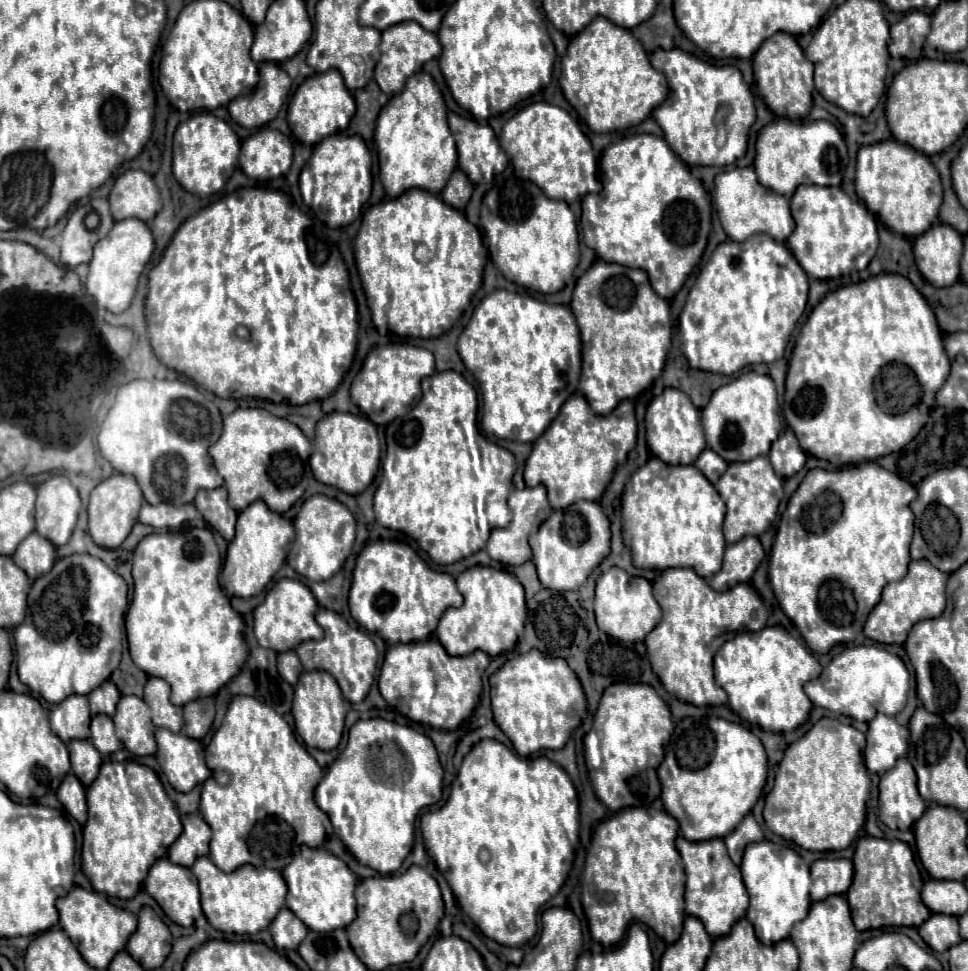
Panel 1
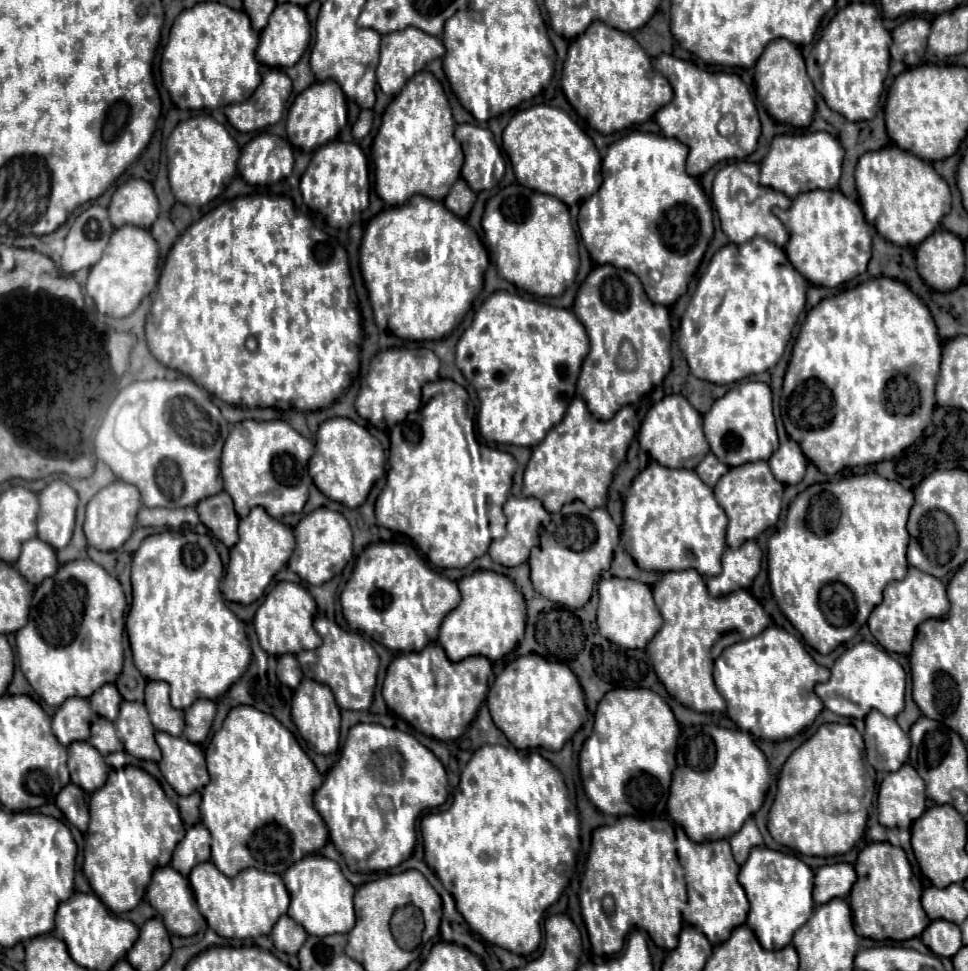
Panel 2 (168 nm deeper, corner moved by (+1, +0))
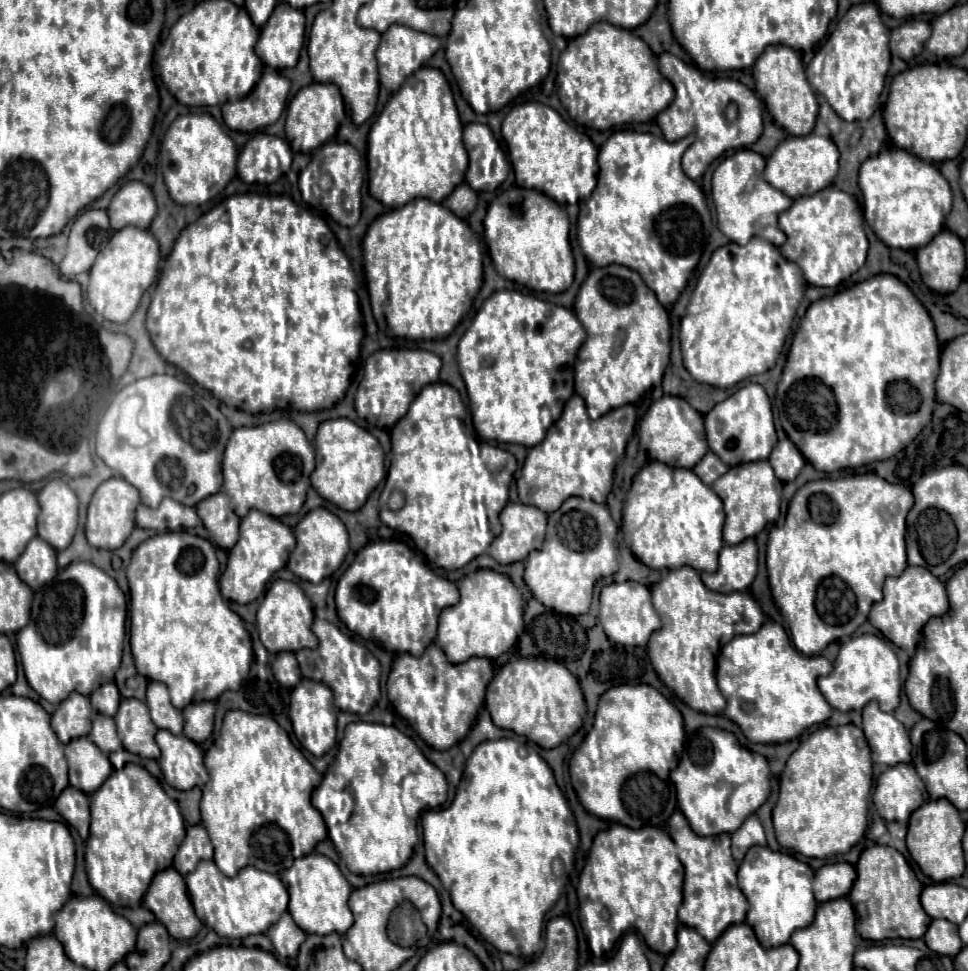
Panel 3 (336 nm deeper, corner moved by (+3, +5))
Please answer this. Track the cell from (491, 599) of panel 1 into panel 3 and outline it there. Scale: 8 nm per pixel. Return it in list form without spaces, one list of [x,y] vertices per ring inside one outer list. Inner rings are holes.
[[[478,570],[458,586],[460,602],[444,608],[438,620],[436,644],[444,650],[450,664],[466,662],[472,656],[498,658],[514,647],[524,632],[524,598],[508,576],[494,570]]]

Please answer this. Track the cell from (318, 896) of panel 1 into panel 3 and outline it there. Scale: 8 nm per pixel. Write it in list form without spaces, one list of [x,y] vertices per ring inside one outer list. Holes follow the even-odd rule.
[[[308,854],[306,858],[298,858],[294,860],[292,868],[288,868],[282,874],[282,882],[290,894],[288,912],[292,914],[294,922],[298,922],[302,930],[306,930],[306,934],[326,936],[338,932],[342,936],[352,926],[352,912],[348,908],[350,884],[330,858],[318,854]]]

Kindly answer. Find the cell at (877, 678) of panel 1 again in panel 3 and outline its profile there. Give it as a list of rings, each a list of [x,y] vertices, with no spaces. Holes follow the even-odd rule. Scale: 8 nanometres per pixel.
[[[862,634],[850,638],[840,646],[840,652],[834,660],[832,674],[818,680],[828,704],[840,712],[862,710],[866,702],[878,702],[886,712],[894,712],[900,702],[900,666],[892,648],[874,634]]]

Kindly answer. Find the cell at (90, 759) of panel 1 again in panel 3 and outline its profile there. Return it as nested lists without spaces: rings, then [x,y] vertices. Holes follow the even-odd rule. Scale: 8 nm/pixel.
[[[76,738],[64,748],[68,768],[70,768],[70,786],[82,790],[84,794],[96,792],[102,782],[112,774],[112,764],[104,752],[94,746],[88,738]]]

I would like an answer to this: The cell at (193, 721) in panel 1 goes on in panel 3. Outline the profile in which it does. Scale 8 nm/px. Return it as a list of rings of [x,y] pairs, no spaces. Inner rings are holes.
[[[214,702],[190,704],[182,710],[184,714],[184,736],[192,742],[204,742],[214,730]]]

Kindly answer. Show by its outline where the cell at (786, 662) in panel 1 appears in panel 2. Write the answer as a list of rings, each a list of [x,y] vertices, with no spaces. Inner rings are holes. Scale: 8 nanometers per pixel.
[[[768,627],[760,635],[734,643],[714,663],[714,683],[728,703],[728,717],[754,737],[780,741],[790,739],[816,719],[822,711],[814,685],[828,681],[830,671],[820,667],[804,645],[782,627]],[[722,657],[726,665],[722,665]]]

